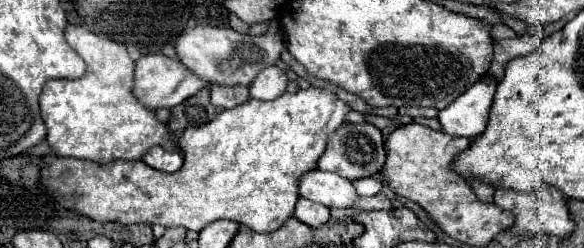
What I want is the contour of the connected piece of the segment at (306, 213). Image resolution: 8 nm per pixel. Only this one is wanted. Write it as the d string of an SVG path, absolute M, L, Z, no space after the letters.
M300 198L296 202L296 214L294 216L310 228L320 228L322 224L326 224L330 220L330 210L324 204Z

